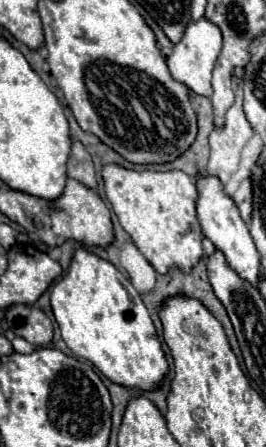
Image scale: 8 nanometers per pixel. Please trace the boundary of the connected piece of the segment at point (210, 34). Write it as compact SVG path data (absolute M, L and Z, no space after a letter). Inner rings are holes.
M206 17L198 19L198 21L190 21L182 39L172 47L172 53L168 55L168 69L172 73L172 77L180 83L184 83L188 89L192 89L198 95L212 95L212 69L216 65L216 59L222 51L222 33L220 27L216 27L212 21L208 21Z

